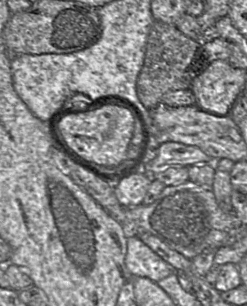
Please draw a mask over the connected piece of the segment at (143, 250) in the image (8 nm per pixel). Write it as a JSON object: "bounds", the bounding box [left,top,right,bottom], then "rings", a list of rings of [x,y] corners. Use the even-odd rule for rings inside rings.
{"bounds":[125,236,175,282],"rings":[[[137,236],[127,238],[125,265],[133,277],[146,277],[158,282],[173,274],[175,269],[157,255]]]}

